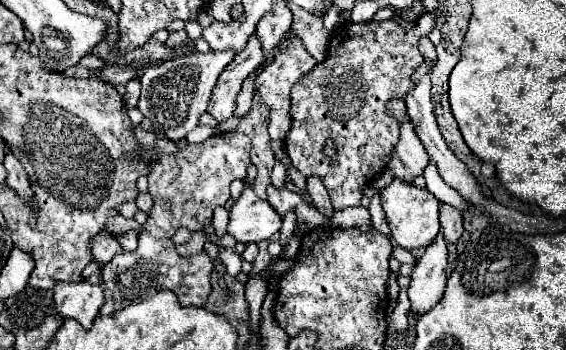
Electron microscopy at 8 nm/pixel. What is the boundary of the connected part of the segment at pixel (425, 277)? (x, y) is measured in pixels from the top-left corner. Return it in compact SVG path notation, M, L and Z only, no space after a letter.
M440 232L434 238L434 242L426 246L426 252L418 260L410 276L412 284L408 288L408 296L412 302L412 310L416 314L424 314L426 310L430 310L430 306L440 302L446 286L446 272L444 272L448 264L446 258L448 258L448 250L444 236Z

